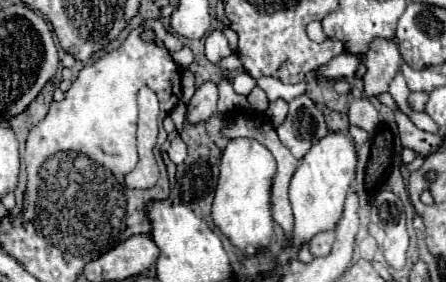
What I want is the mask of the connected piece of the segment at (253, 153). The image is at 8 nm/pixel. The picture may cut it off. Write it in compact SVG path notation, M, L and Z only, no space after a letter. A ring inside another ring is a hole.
M231 139L221 157L221 175L213 199L211 217L219 231L245 255L265 249L273 237L273 217L269 205L275 159L267 147L249 139Z

